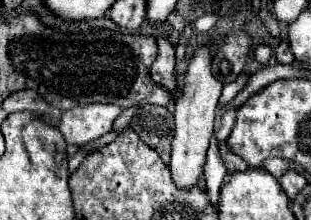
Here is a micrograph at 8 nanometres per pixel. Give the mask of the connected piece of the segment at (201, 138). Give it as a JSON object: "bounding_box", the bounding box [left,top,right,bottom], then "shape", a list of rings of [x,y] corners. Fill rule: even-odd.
{"bounding_box":[171,47,223,187],"shape":[[[207,47],[195,51],[187,73],[185,73],[185,89],[183,97],[175,105],[175,137],[173,137],[173,153],[171,153],[171,175],[177,187],[193,187],[203,175],[203,163],[209,147],[209,137],[213,131],[213,119],[217,101],[223,85],[211,75],[211,55]]]}

